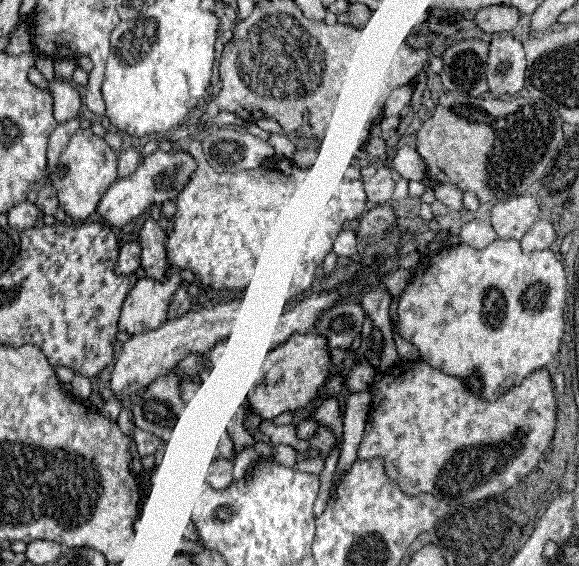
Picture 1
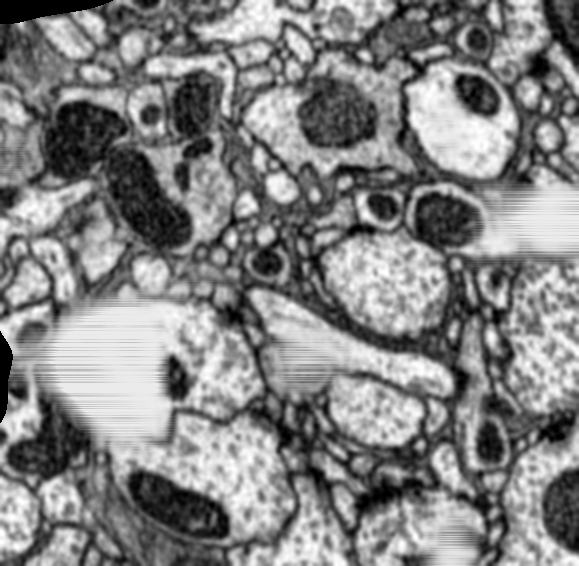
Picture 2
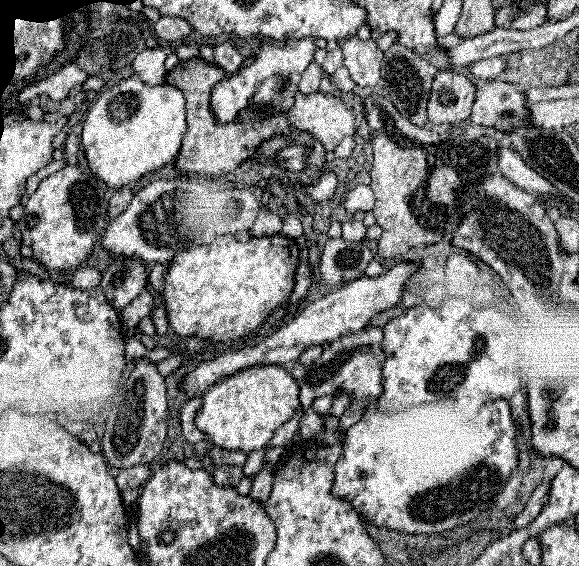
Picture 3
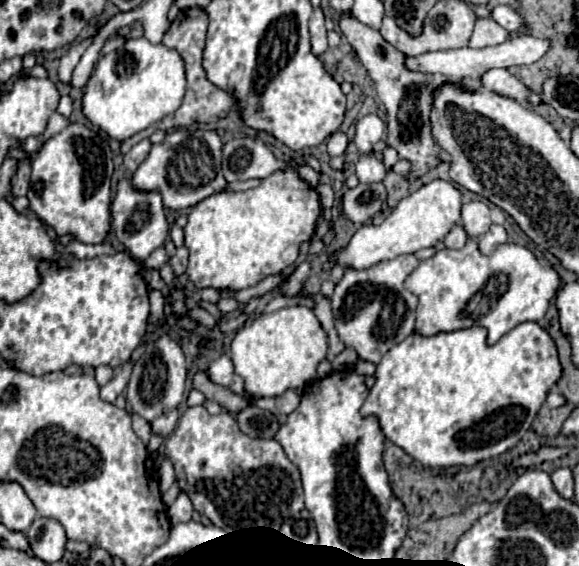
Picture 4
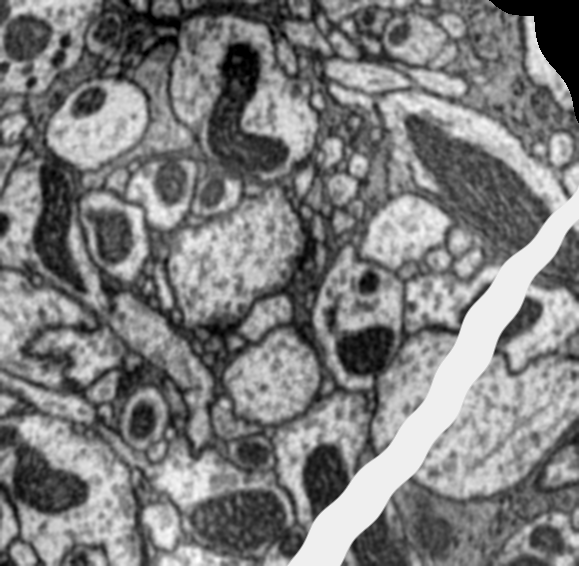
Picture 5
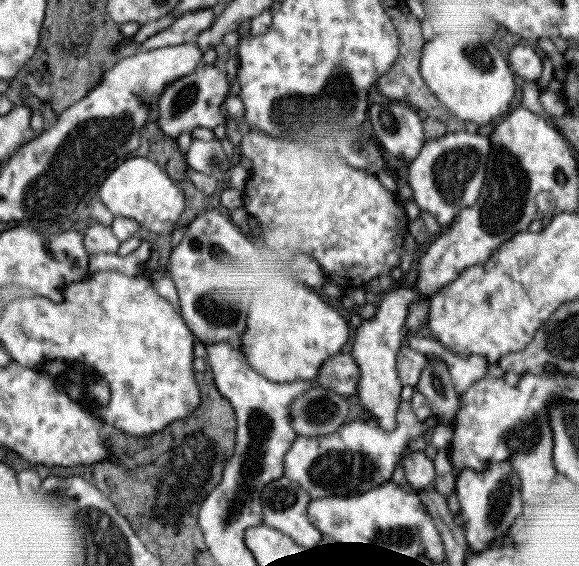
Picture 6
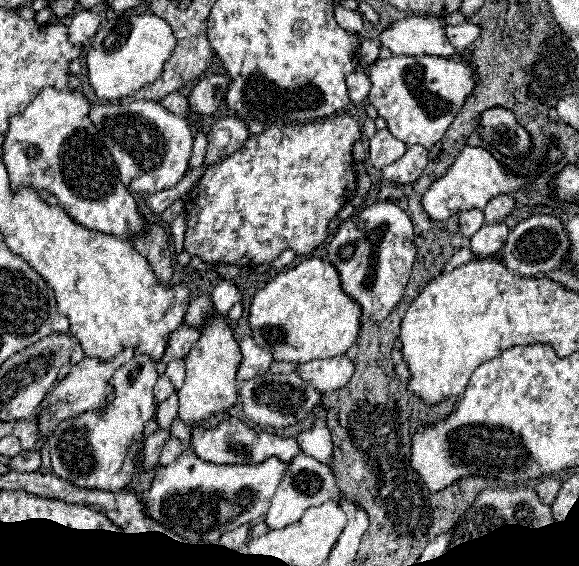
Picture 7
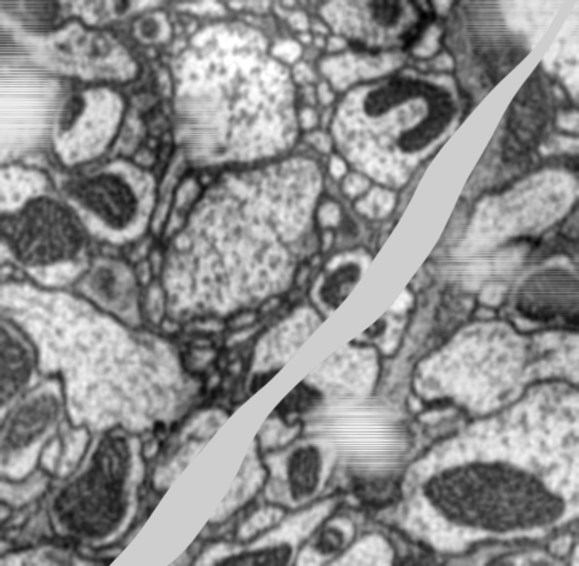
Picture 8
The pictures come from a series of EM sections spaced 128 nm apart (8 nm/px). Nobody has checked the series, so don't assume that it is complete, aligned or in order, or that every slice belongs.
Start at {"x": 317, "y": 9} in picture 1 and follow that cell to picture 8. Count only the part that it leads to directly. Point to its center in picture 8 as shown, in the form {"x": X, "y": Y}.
{"x": 304, "y": 74}

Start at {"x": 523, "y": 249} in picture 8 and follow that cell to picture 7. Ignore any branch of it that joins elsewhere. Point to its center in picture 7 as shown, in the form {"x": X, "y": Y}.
{"x": 500, "y": 207}

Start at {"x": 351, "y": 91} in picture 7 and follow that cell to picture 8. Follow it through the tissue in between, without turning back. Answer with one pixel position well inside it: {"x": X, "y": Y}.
{"x": 309, "y": 119}

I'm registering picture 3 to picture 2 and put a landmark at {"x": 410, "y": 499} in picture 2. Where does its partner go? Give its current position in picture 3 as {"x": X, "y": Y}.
{"x": 205, "y": 503}

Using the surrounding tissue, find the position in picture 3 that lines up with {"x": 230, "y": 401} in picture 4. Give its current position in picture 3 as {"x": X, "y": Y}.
{"x": 207, "y": 451}

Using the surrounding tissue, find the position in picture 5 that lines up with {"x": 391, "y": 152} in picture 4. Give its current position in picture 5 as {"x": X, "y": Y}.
{"x": 357, "y": 171}

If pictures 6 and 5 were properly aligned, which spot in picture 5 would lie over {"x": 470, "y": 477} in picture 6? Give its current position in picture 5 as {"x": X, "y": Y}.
{"x": 110, "y": 527}

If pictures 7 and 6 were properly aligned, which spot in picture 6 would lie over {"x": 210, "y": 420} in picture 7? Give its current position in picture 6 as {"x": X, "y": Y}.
{"x": 368, "y": 440}

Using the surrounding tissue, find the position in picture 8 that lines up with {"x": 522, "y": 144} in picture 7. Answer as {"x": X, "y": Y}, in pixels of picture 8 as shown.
{"x": 517, "y": 198}

